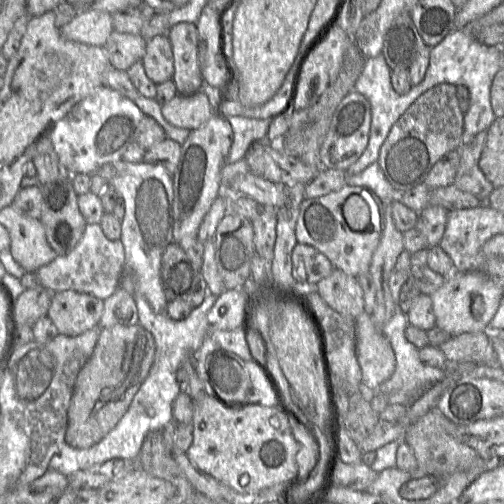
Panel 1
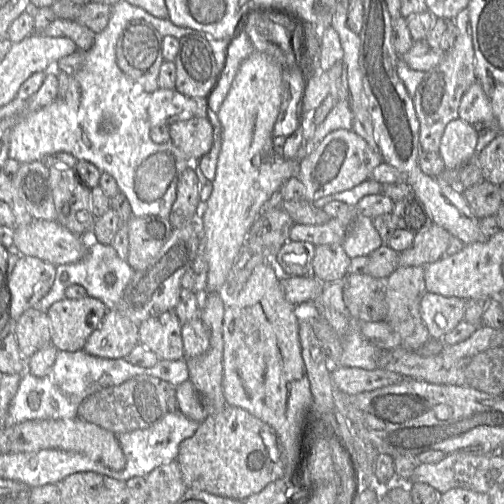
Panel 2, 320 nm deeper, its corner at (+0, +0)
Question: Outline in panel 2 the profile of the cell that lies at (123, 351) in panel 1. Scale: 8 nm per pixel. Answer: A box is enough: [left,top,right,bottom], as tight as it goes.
[176,404,284,501]

